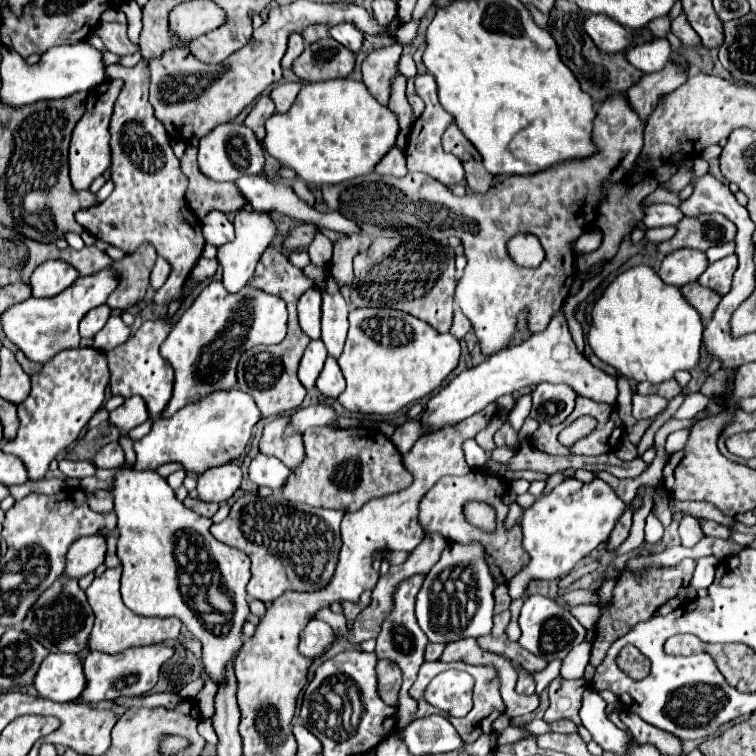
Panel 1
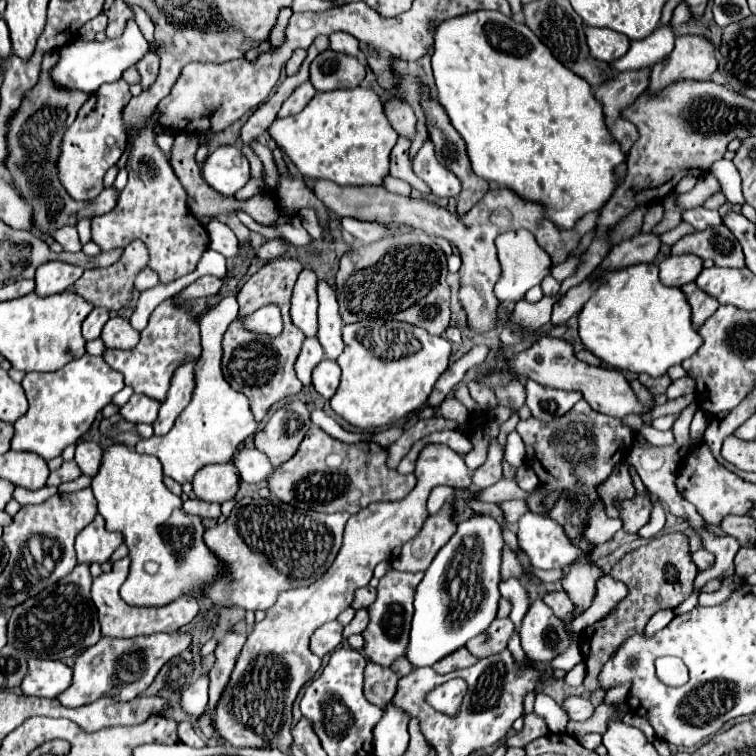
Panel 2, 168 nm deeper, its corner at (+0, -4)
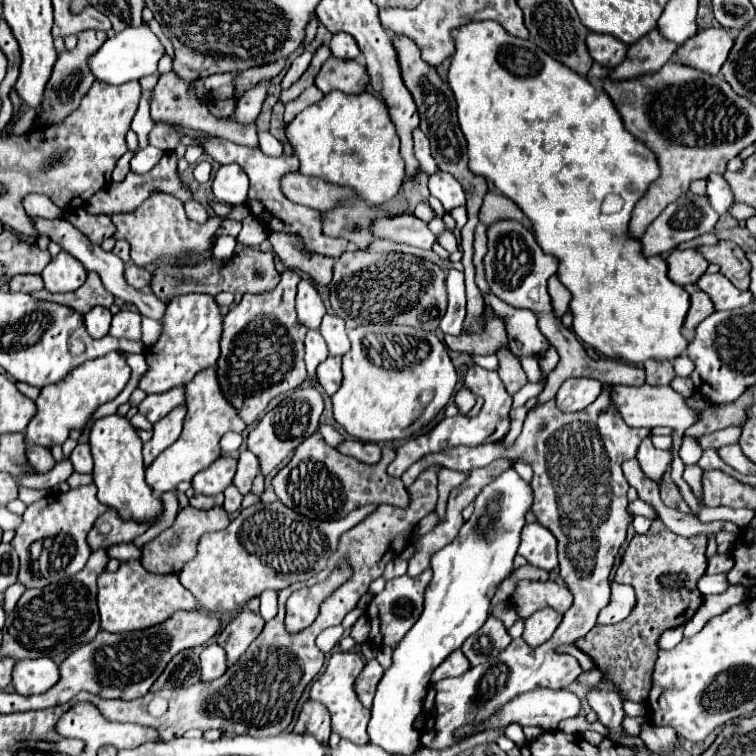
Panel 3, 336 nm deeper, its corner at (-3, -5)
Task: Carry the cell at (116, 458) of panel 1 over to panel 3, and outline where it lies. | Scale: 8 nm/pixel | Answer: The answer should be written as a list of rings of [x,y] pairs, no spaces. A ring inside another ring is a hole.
[[[78,443],[70,455],[70,461],[78,473],[92,473],[92,453],[88,443]]]

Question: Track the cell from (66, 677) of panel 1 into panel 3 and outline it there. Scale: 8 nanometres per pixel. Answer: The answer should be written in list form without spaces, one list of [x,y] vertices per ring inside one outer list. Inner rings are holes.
[[[50,657],[22,659],[14,667],[12,685],[20,695],[38,695],[56,685],[58,675],[58,665]]]

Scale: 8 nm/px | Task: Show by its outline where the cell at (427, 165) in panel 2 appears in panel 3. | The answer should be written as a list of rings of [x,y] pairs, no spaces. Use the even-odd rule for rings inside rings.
[[[444,171],[432,173],[430,181],[428,181],[428,187],[430,187],[430,193],[436,199],[442,201],[442,205],[444,205],[446,211],[450,211],[450,209],[466,203],[466,195],[464,195],[462,185],[452,175],[448,175]]]

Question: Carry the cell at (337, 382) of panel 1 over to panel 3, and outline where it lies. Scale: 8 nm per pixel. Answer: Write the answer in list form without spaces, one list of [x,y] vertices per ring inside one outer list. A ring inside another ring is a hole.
[[[328,357],[318,367],[318,383],[328,395],[334,395],[342,383],[342,371],[340,371],[340,357]]]

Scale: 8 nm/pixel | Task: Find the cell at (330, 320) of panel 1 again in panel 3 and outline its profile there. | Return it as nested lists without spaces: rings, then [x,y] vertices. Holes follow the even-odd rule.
[[[324,315],[322,325],[320,325],[320,333],[330,349],[330,355],[346,355],[350,349],[350,341],[346,335],[346,327],[344,327],[344,319],[336,317],[336,315]]]

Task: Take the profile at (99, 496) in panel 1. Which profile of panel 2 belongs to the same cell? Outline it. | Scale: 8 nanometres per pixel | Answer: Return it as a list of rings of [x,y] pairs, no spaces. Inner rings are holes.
[[[97,514],[95,520],[87,524],[75,540],[77,560],[87,564],[93,564],[93,562],[103,564],[105,560],[111,558],[115,548],[121,544],[123,544],[121,532],[109,532],[105,528],[105,520],[101,520],[101,514]]]

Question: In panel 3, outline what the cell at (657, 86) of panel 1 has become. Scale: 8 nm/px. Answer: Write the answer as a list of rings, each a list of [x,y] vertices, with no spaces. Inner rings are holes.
[[[704,29],[680,45],[672,59],[708,75],[718,75],[728,57],[728,51],[732,49],[732,43],[734,39],[726,33],[726,29]]]

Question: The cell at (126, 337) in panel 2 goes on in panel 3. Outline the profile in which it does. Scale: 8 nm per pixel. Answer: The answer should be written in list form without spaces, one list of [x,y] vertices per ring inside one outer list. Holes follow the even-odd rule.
[[[118,311],[112,319],[110,333],[116,339],[140,341],[140,313],[136,311]]]

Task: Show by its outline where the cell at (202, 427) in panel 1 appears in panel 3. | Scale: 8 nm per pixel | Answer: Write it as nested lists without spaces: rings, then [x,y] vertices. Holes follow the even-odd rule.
[[[216,367],[202,369],[186,387],[186,405],[188,413],[184,419],[184,429],[182,435],[178,437],[176,443],[172,443],[164,453],[160,453],[152,465],[146,469],[146,481],[152,485],[156,495],[162,495],[168,489],[176,489],[178,483],[182,481],[192,481],[192,477],[212,465],[216,459],[220,459],[222,449],[220,449],[220,439],[228,431],[242,433],[248,425],[240,421],[240,415],[228,401],[224,401],[224,395],[220,393],[220,385],[216,381]]]

